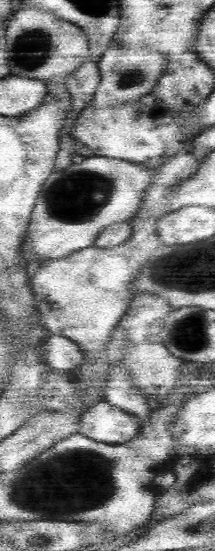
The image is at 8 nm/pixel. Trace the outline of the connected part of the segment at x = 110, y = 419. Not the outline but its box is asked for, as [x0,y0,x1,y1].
[77,399,143,445]

